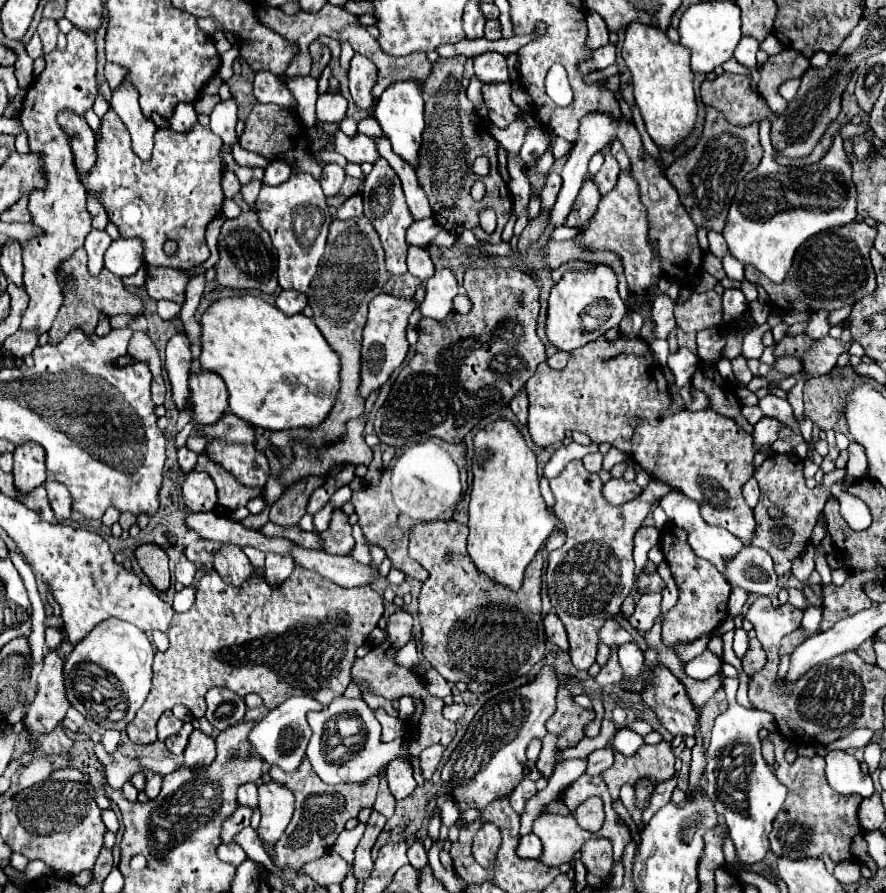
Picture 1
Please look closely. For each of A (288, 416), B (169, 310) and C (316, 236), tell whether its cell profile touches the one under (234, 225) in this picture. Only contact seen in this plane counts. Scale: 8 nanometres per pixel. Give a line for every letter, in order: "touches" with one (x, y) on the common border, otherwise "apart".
A: touches (249, 291)
B: apart
C: touches (271, 242)

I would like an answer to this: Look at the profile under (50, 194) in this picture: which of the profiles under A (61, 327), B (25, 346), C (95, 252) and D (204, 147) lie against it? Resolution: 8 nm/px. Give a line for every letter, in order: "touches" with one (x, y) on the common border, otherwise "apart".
A: touches (61, 286)
B: touches (31, 329)
C: touches (86, 237)
D: touches (83, 184)

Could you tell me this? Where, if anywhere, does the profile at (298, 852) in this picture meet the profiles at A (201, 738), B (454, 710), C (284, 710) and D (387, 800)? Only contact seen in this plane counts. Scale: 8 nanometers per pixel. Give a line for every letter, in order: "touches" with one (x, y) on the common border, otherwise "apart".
A: apart
B: apart
C: touches (288, 770)
D: touches (376, 793)

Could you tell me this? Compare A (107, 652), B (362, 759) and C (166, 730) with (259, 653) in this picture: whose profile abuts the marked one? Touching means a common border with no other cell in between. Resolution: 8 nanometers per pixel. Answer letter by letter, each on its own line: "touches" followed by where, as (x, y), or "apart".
A: touches (147, 695)
B: touches (333, 699)
C: touches (158, 720)

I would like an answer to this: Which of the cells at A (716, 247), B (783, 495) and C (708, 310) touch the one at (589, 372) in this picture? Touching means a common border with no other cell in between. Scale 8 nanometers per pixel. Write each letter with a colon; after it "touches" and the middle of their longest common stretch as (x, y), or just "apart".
A: apart
B: touches (754, 528)
C: apart

